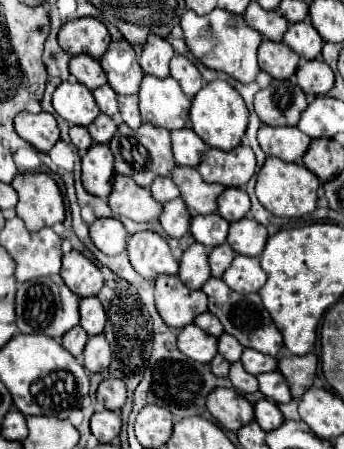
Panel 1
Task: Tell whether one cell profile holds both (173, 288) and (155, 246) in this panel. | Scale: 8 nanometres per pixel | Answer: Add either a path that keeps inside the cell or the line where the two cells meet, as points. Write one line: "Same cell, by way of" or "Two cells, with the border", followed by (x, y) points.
Two cells, with the border (155, 279), (157, 279), (160, 275), (163, 274), (178, 275)

